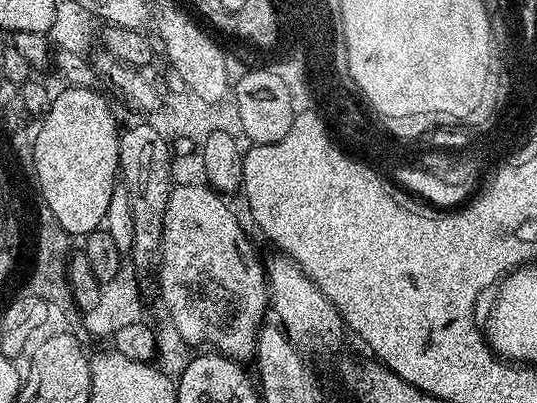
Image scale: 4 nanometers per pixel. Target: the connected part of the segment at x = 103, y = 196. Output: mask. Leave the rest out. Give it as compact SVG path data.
M62 88L62 93L52 98L47 110L40 118L41 126L32 138L34 167L37 172L38 187L46 200L51 214L59 226L70 235L84 235L102 228L110 206L112 189L119 182L119 139L117 117L113 109L100 97L97 89Z

